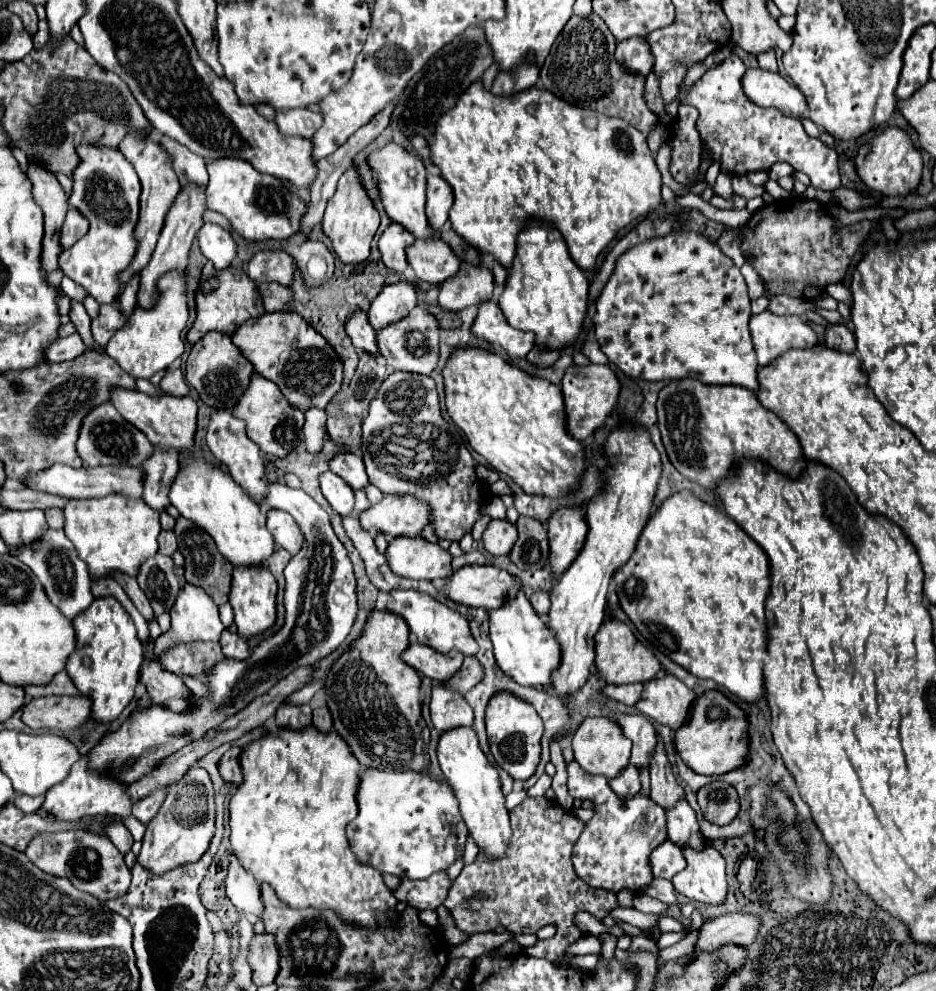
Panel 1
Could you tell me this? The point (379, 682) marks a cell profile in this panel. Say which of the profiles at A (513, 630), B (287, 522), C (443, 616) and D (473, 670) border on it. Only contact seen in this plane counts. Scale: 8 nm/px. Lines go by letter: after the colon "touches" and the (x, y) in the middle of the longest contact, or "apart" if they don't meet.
A: apart
B: apart
C: touches (402, 618)
D: apart

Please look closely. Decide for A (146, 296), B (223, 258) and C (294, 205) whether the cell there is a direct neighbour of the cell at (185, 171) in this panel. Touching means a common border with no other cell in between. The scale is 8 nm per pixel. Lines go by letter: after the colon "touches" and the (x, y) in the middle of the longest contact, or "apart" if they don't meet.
A: touches (193, 182)
B: apart
C: touches (208, 175)

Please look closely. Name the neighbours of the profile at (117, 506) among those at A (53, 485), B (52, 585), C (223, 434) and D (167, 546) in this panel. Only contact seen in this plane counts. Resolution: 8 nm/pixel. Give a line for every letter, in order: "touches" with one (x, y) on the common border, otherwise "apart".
A: touches (105, 495)
B: touches (77, 552)
C: apart
D: touches (157, 540)

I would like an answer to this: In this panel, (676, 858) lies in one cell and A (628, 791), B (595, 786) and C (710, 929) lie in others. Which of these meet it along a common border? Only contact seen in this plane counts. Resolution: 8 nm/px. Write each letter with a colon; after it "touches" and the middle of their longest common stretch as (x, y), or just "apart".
A: apart
B: touches (649, 856)
C: apart

